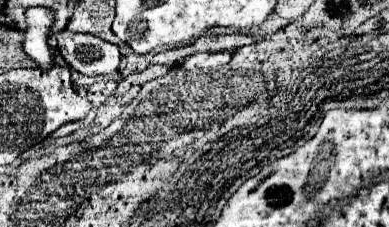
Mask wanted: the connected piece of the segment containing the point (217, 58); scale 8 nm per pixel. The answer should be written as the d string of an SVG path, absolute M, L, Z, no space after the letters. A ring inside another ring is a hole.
M219 51L219 53L197 53L193 57L187 57L181 67L191 71L191 69L211 69L223 63L229 63L233 57L233 51Z

